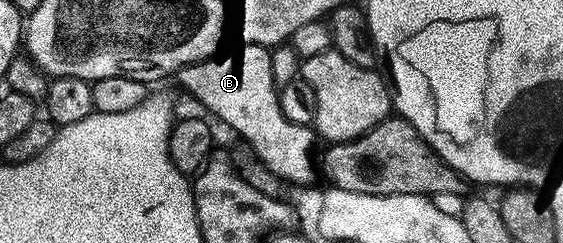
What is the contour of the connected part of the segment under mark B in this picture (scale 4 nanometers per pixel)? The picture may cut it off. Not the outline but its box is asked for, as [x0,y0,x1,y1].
[178,45,318,185]

